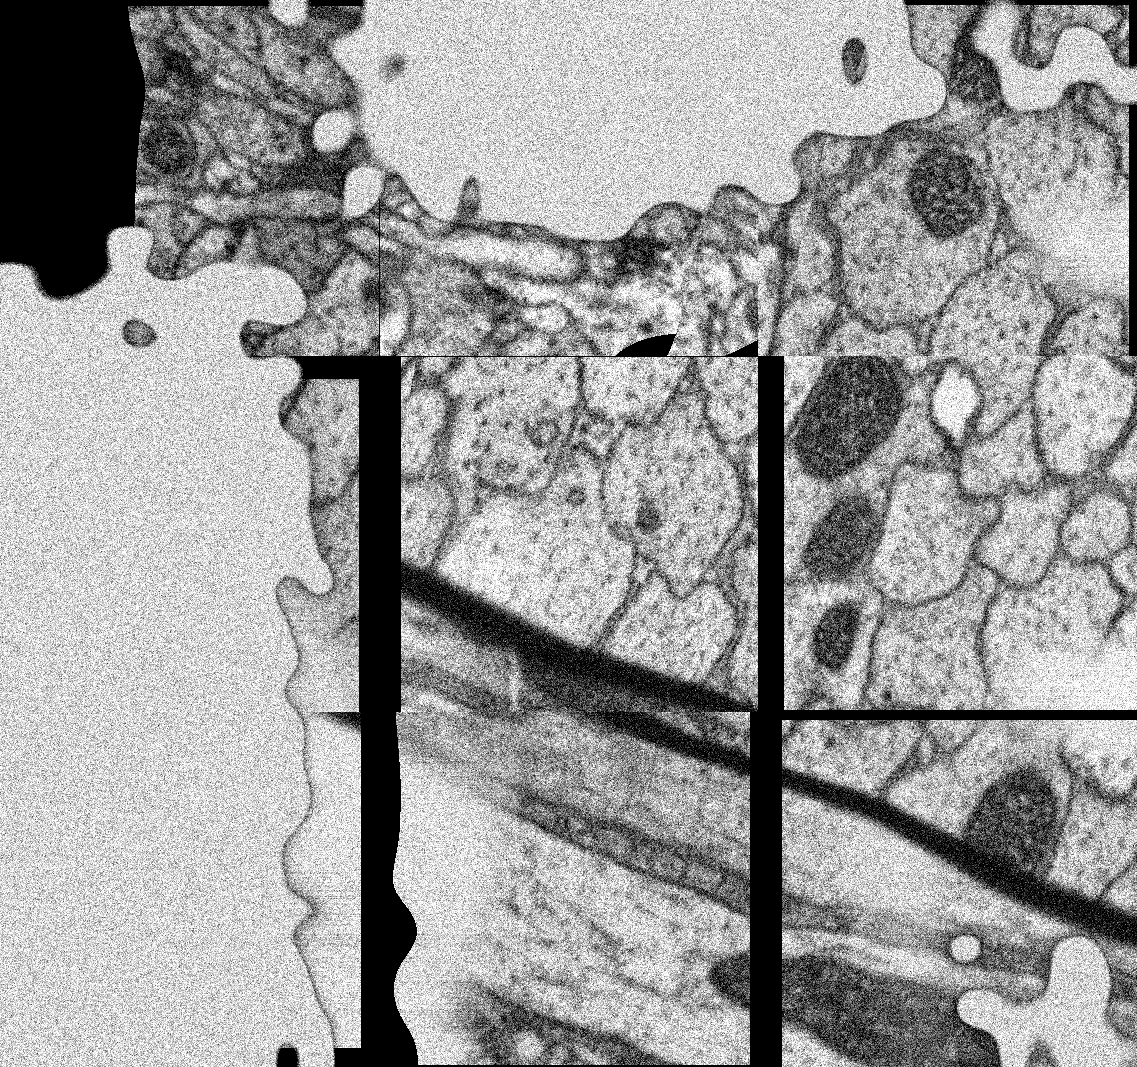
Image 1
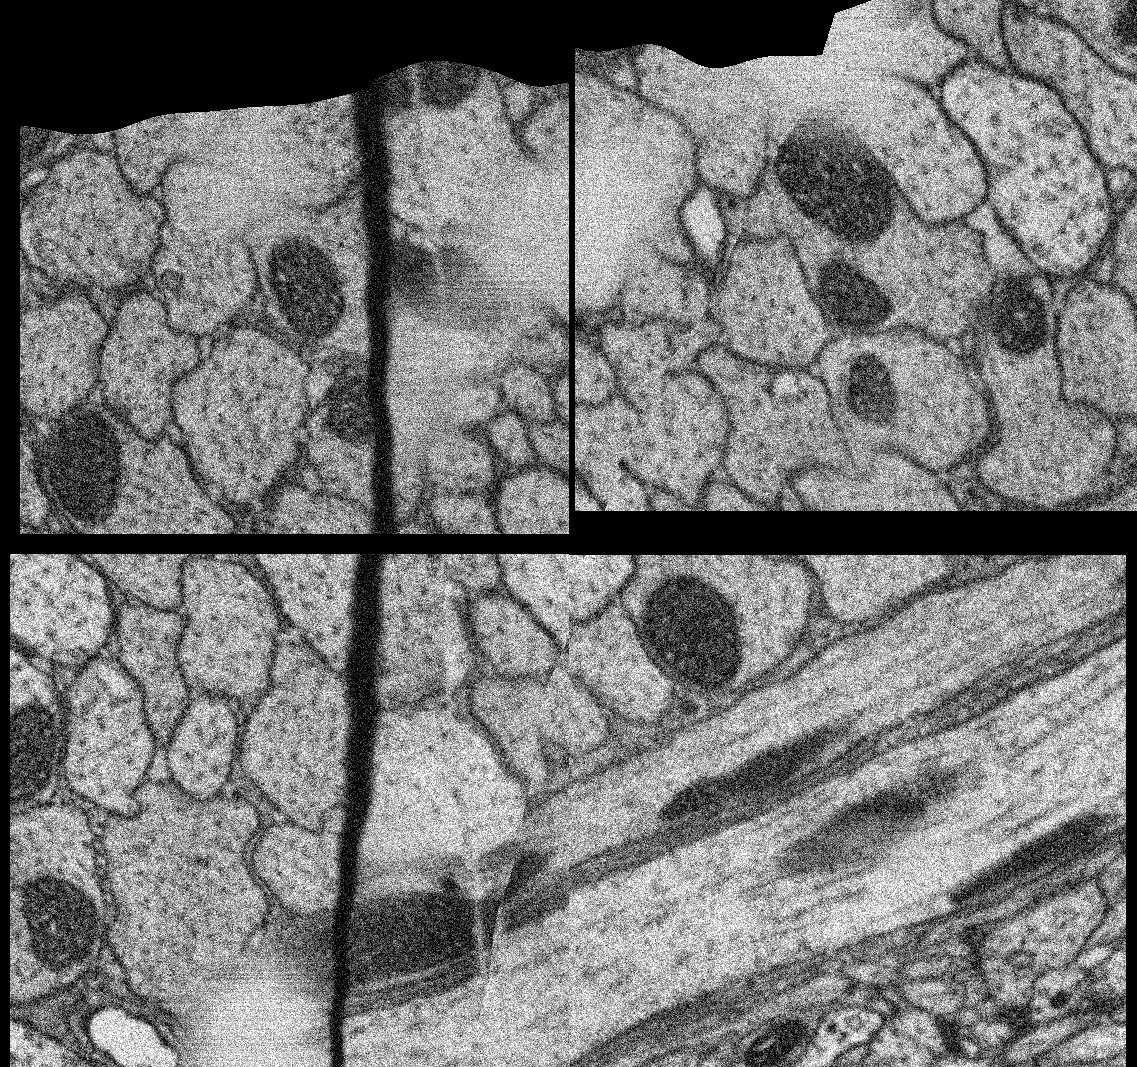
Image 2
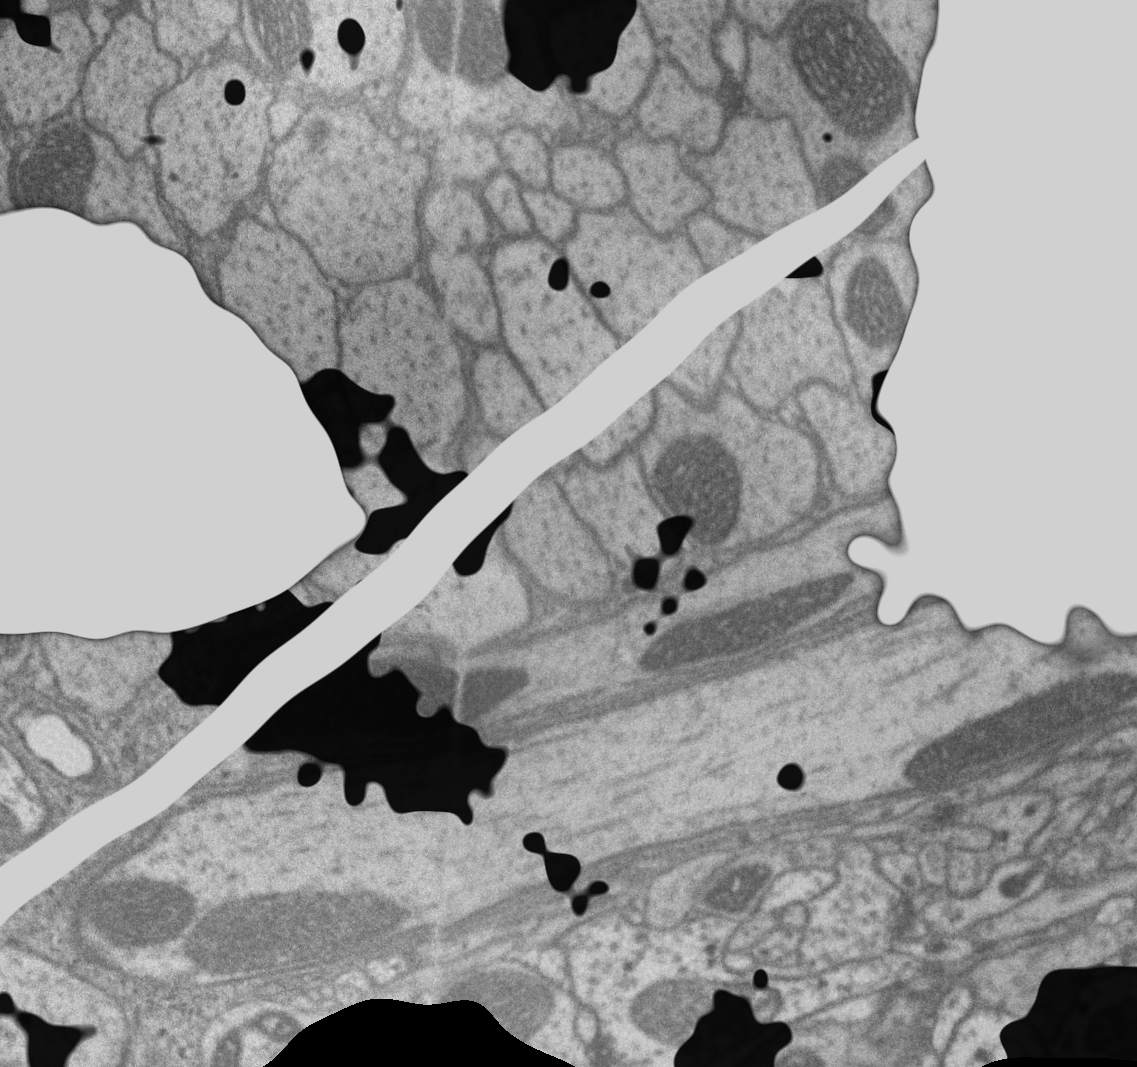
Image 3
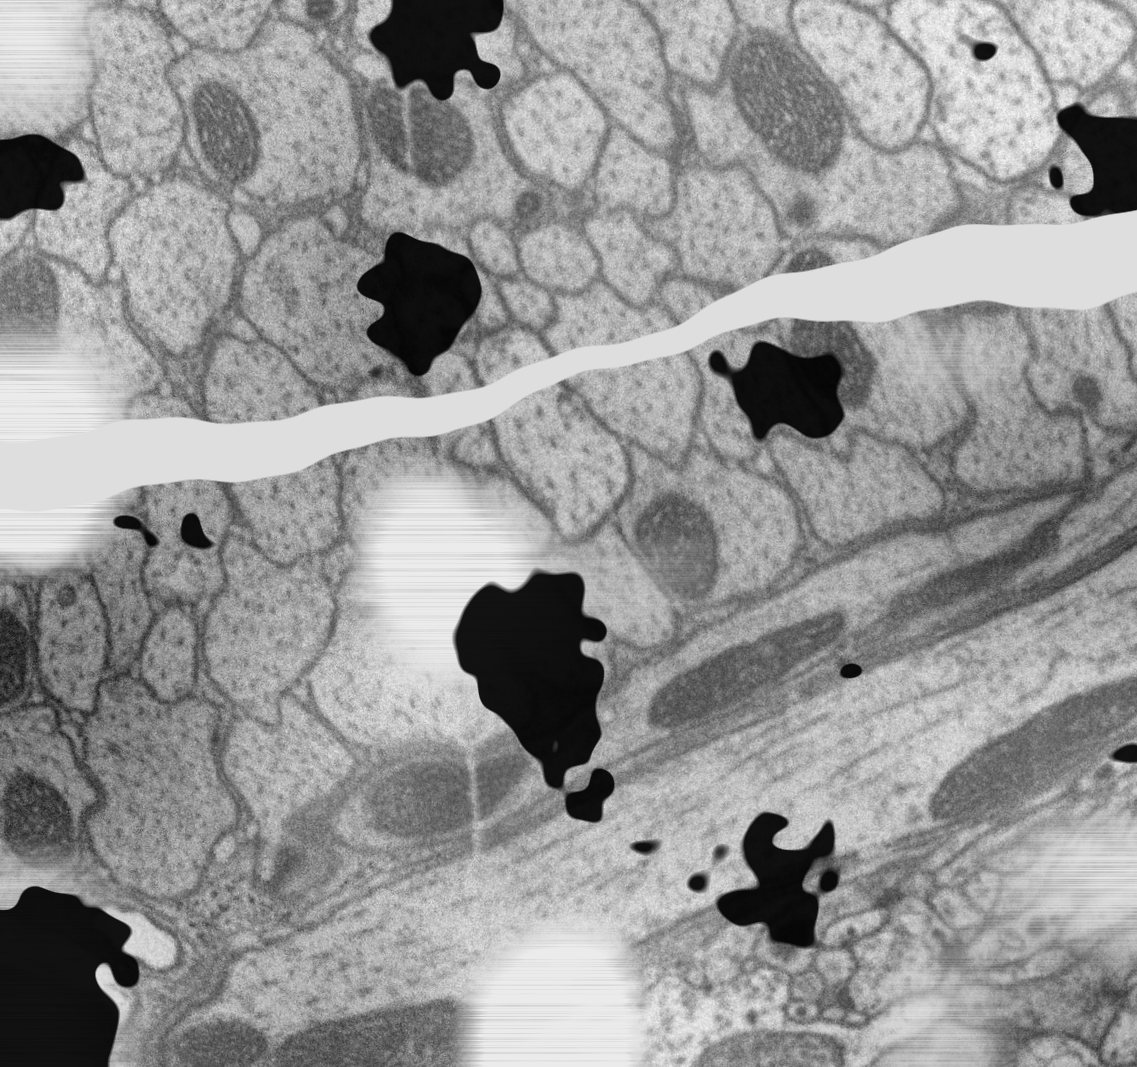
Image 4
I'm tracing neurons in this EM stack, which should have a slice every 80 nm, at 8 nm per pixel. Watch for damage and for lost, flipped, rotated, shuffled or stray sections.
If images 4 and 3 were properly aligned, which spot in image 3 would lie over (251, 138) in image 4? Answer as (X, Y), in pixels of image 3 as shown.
(303, 35)

